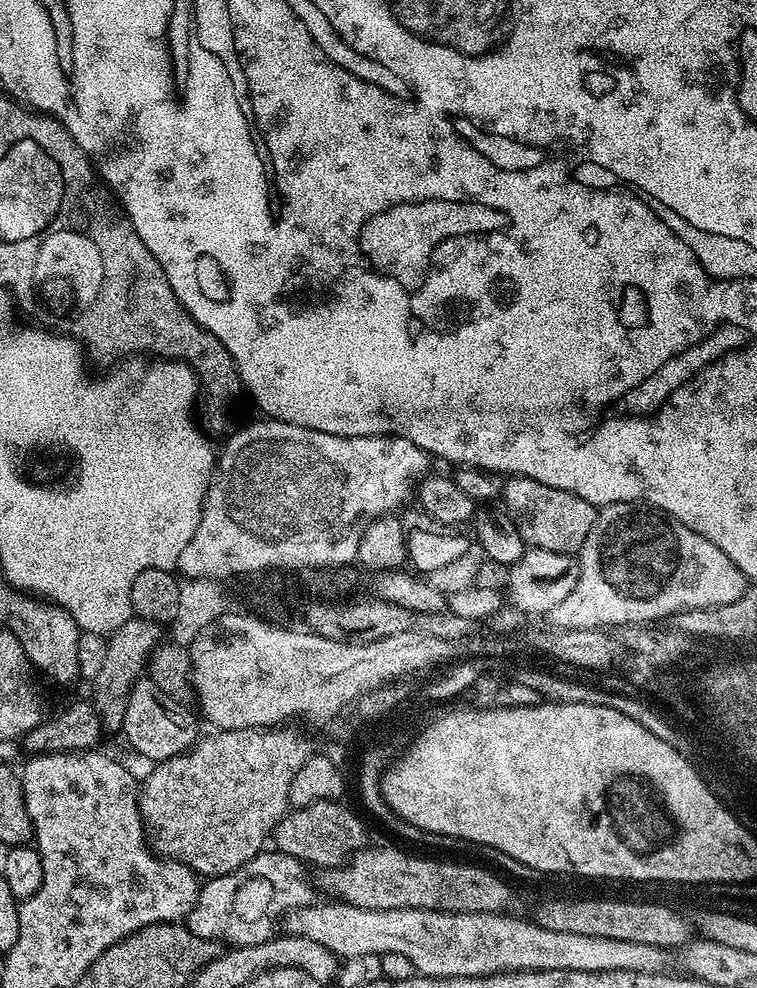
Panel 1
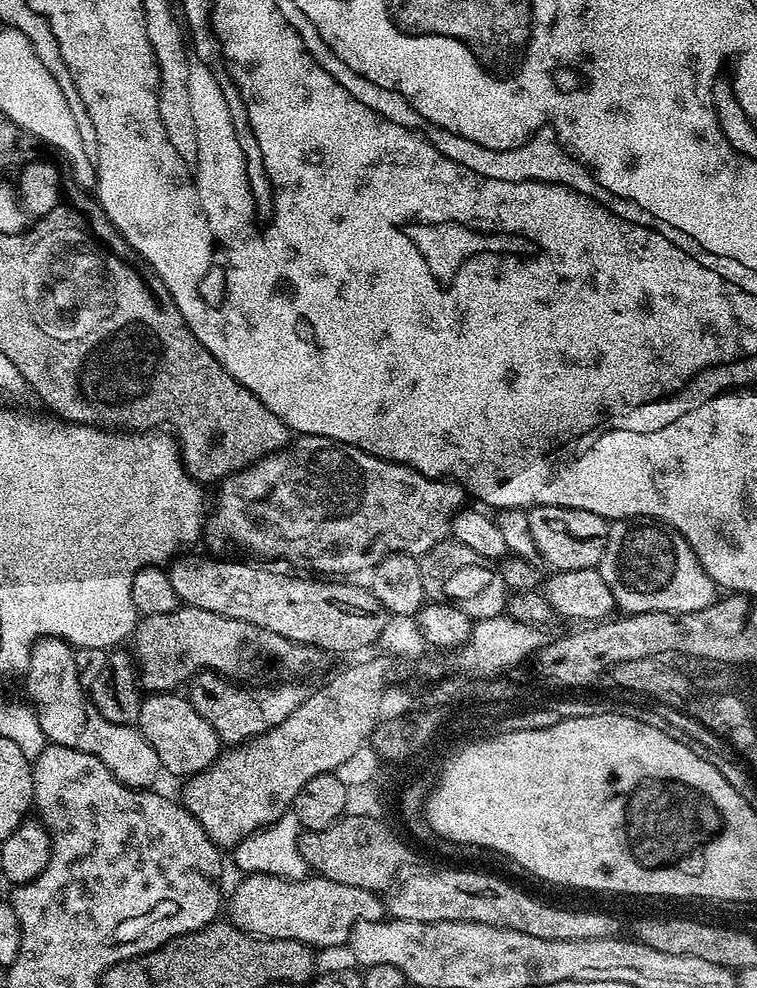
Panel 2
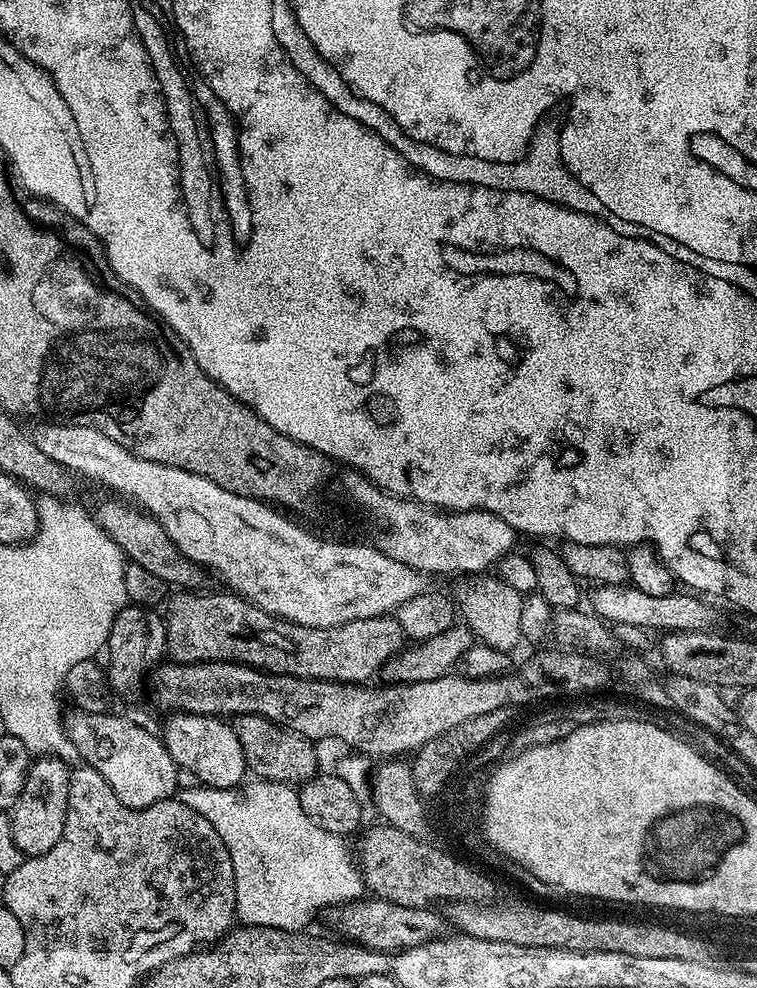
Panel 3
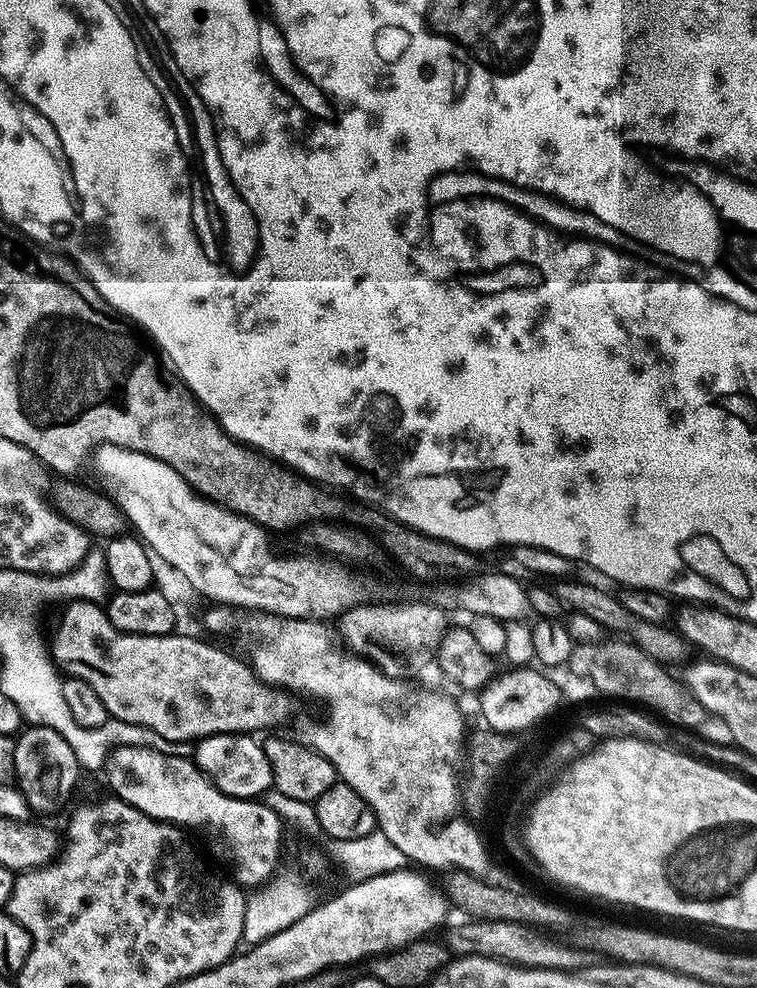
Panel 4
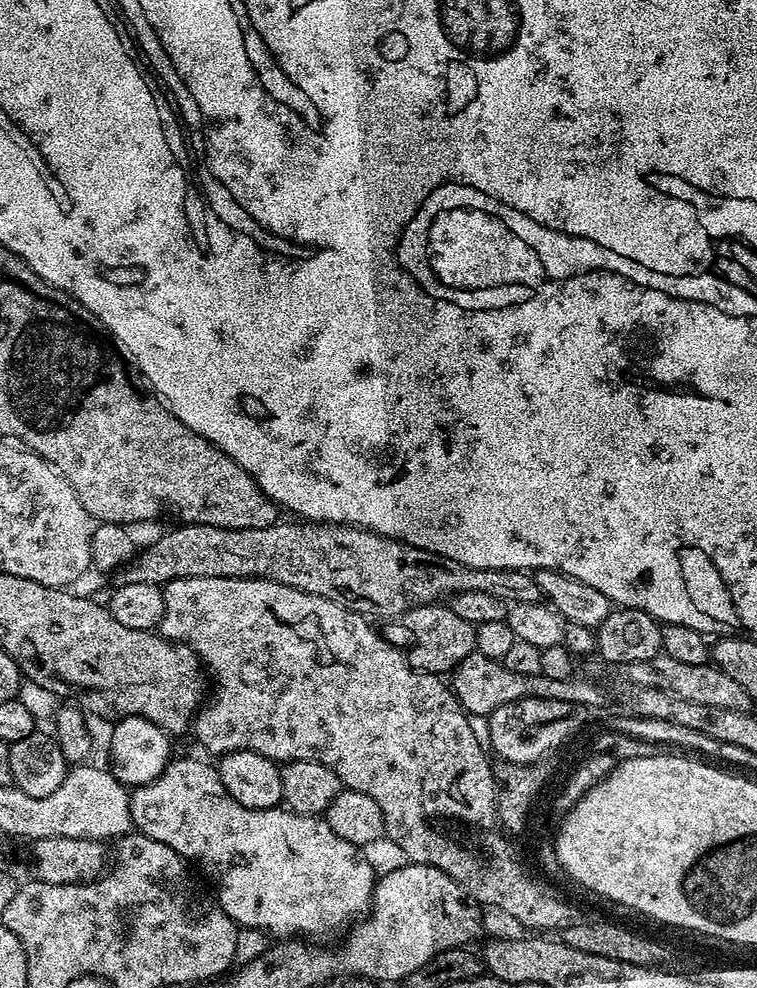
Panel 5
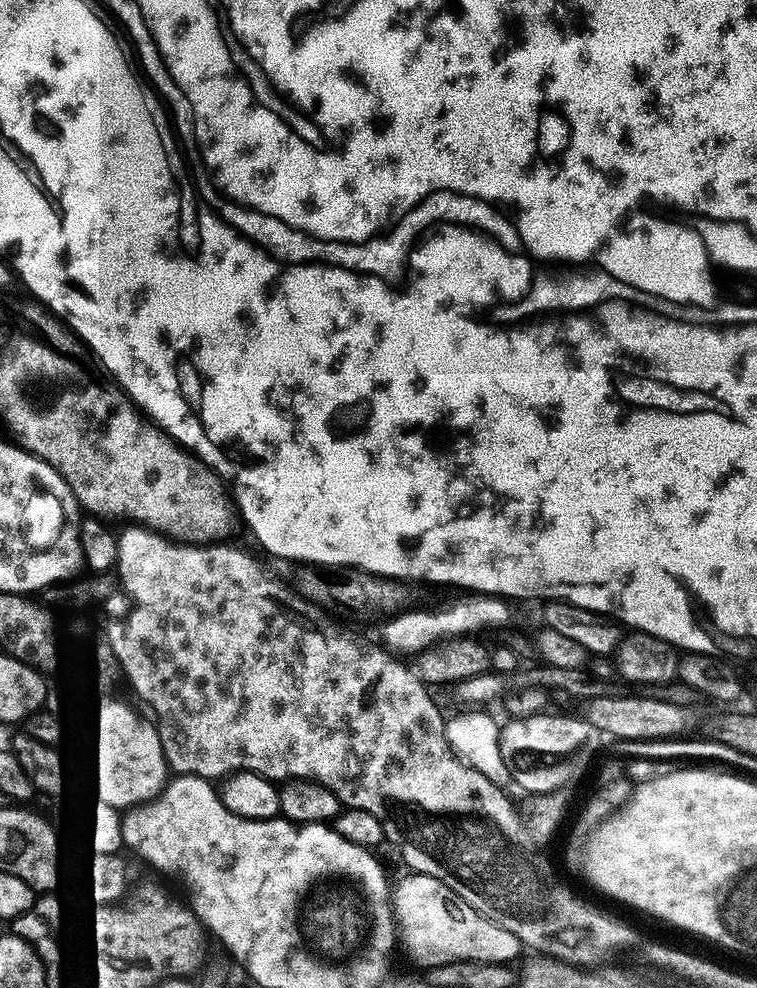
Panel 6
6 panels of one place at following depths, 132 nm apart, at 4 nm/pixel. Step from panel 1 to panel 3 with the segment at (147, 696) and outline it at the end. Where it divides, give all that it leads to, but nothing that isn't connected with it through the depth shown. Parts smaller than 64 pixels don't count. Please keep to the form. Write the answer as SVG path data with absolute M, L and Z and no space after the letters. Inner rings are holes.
M174 712L167 717L162 739L177 769L189 772L201 785L235 789L246 776L242 744L231 723L218 716L199 716L189 712Z

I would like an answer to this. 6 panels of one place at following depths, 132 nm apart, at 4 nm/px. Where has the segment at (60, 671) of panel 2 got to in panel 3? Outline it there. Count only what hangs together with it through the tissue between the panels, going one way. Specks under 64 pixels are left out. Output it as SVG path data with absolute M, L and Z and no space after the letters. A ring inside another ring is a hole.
M72 710L66 716L68 740L74 742L81 761L98 770L126 806L145 808L159 800L170 800L177 795L178 769L159 735L151 736L140 724L124 716L111 716L111 711L86 713Z

